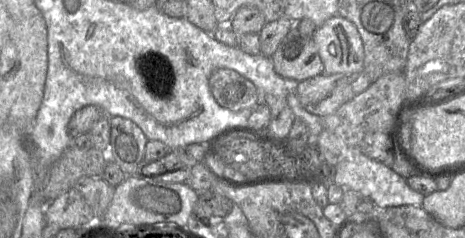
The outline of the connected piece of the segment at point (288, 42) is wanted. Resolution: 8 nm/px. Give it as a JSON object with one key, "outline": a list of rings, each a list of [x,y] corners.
{"outline":[[[295,25],[282,39],[271,61],[277,74],[298,82],[324,72],[313,38],[302,35]]]}

